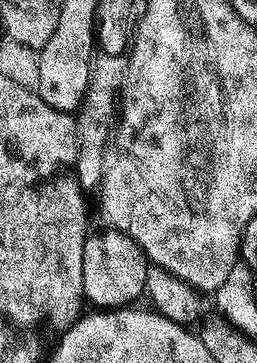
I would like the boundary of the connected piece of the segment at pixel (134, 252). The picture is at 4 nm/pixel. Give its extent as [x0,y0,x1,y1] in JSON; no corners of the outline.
[82,229,150,308]

